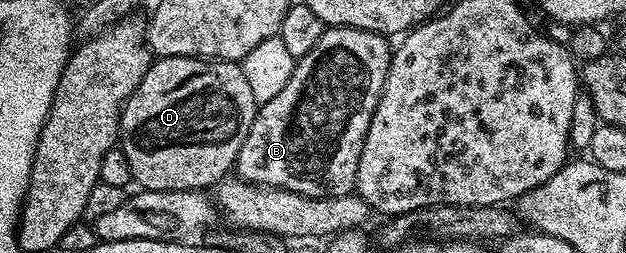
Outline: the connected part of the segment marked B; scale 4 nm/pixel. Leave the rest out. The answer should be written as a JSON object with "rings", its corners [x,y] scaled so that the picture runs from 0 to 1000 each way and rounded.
{"rings":[[[522,107],[498,198],[474,225],[460,340],[454,340],[441,387],[414,423],[396,514],[396,545],[390,545],[380,597],[379,692],[399,727],[452,743],[481,775],[561,771],[569,743],[569,672],[581,545],[620,292],[626,174],[617,158],[621,154],[615,138],[583,126],[580,111]]]}

